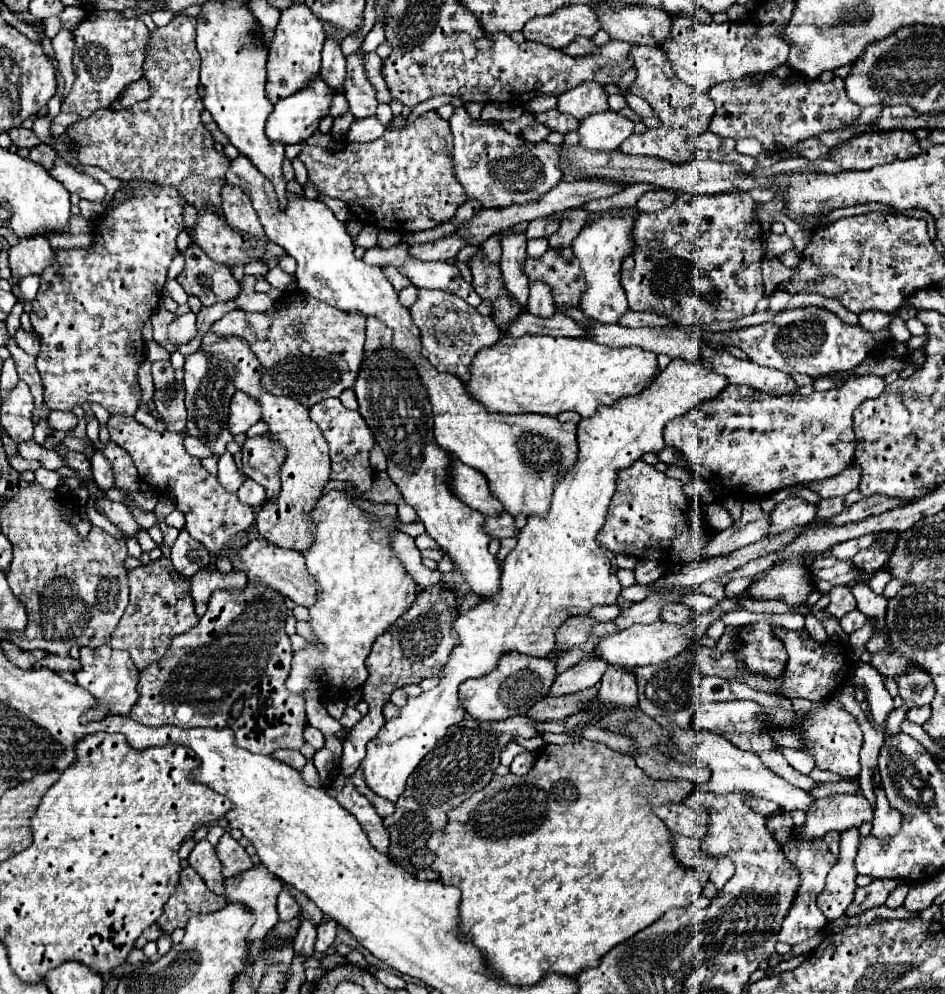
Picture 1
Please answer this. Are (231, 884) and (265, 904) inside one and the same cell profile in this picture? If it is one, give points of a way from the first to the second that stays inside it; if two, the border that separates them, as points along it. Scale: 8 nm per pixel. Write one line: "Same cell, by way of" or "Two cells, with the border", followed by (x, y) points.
Same cell, by way of (245, 893)

